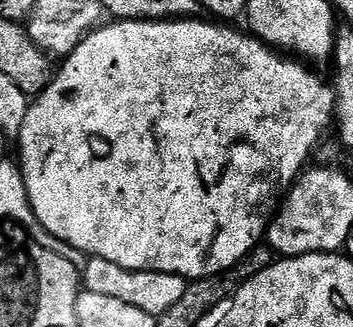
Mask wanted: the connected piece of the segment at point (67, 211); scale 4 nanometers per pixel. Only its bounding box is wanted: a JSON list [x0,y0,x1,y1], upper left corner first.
[17,18,337,282]

